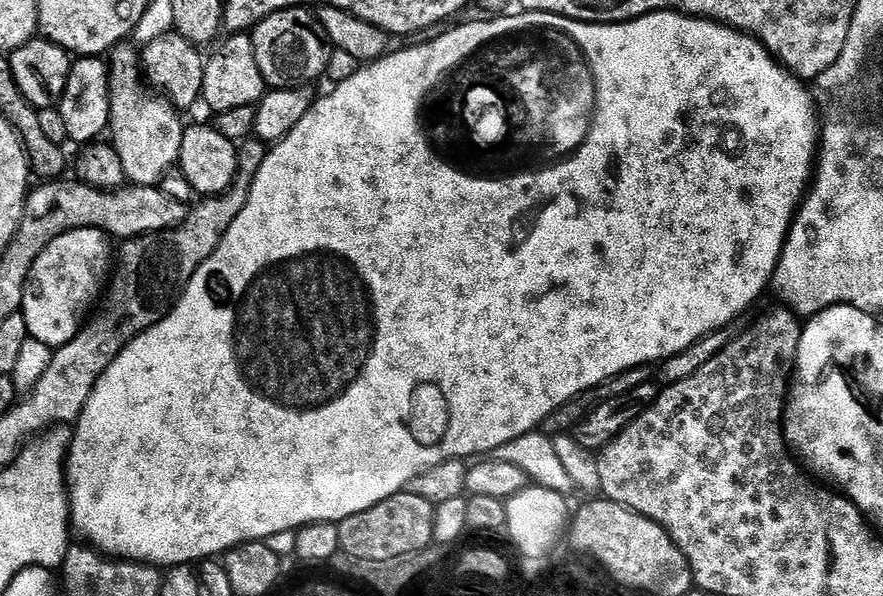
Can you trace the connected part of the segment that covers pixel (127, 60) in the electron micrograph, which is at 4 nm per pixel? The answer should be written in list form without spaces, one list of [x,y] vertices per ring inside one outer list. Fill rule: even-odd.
[[[125,42],[112,49],[108,80],[110,143],[116,149],[118,158],[122,158],[122,170],[126,170],[133,185],[159,185],[177,167],[185,121],[180,121],[181,113],[167,99],[140,92],[141,53],[131,43]]]

